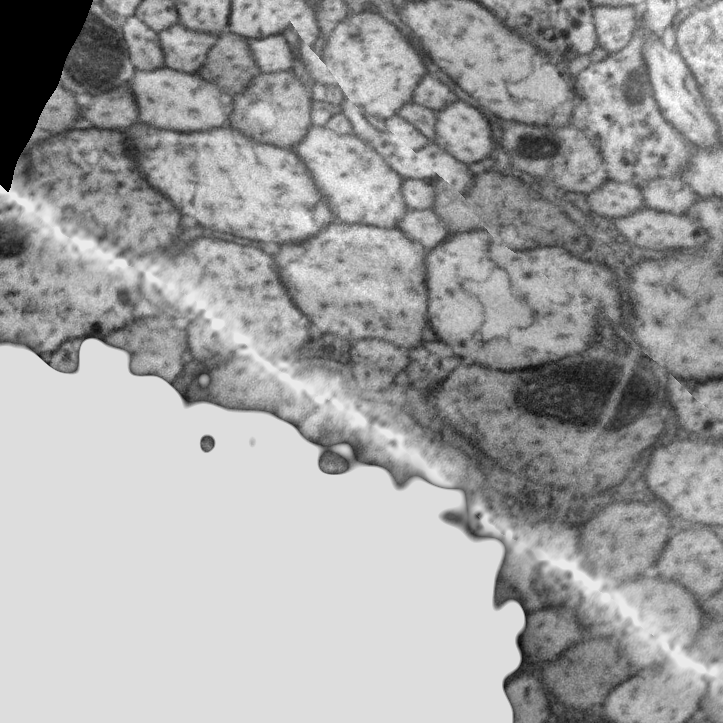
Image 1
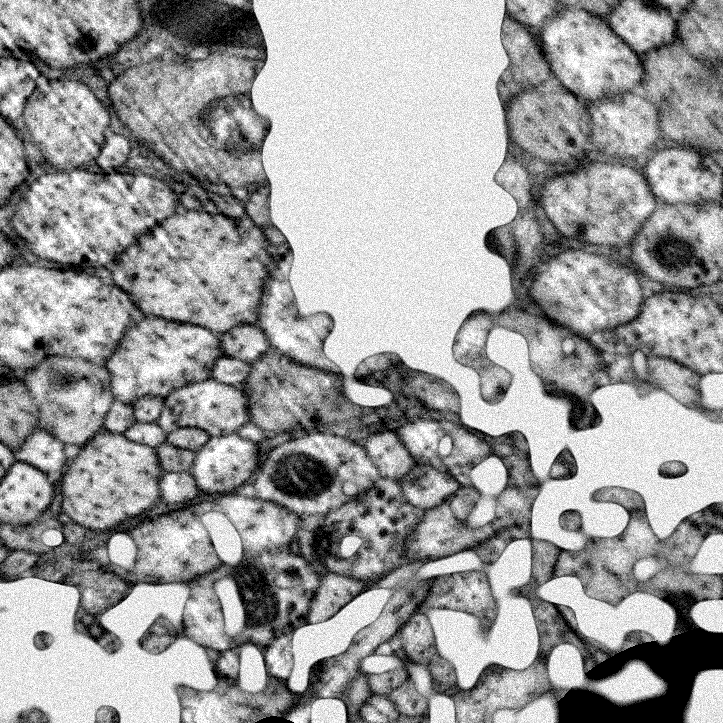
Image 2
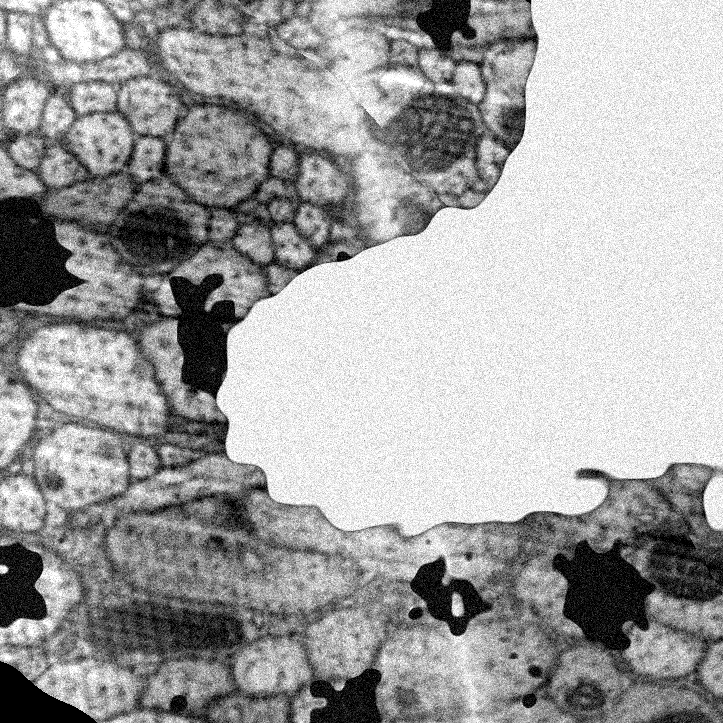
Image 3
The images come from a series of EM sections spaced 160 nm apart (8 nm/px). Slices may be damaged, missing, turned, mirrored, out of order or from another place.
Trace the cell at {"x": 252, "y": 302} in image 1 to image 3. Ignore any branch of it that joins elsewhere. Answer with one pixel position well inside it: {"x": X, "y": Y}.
{"x": 90, "y": 370}

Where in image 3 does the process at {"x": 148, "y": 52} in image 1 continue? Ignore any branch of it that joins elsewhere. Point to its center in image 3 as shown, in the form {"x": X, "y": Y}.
{"x": 27, "y": 150}

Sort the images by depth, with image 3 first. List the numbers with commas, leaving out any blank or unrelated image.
3, 2, 1

